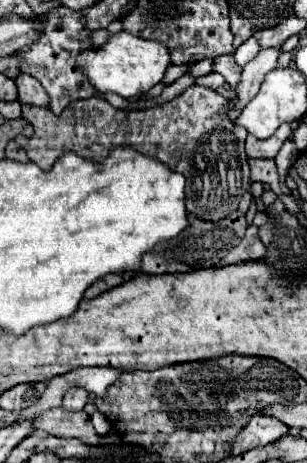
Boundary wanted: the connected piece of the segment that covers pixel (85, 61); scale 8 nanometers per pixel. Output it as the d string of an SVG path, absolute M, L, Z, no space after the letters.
M129 32L111 34L107 38L107 42L99 48L95 48L95 46L85 48L83 52L79 52L75 62L77 62L77 68L87 76L89 84L99 94L115 92L123 98L133 98L139 92L141 94L147 92L151 86L155 86L157 82L163 80L163 74L165 74L167 66L171 64L169 50L165 44L145 40L145 38L137 38Z

